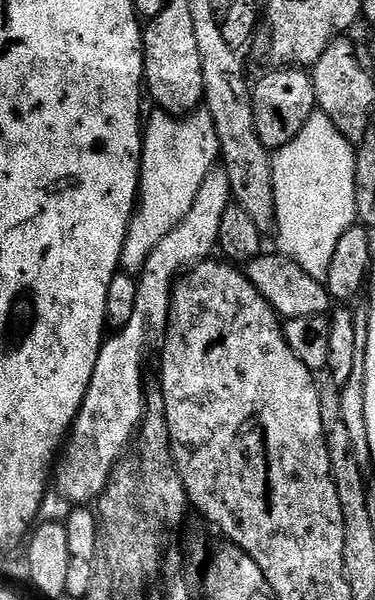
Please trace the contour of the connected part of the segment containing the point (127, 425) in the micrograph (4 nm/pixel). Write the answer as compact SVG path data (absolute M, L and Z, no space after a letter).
M215 165L206 173L185 219L162 237L138 272L138 301L134 305L134 317L112 333L116 335L109 334L100 346L98 365L94 365L94 377L90 377L90 389L86 389L82 409L72 422L72 430L54 467L55 486L56 483L60 486L57 487L59 494L67 497L69 504L88 505L99 499L116 464L133 446L145 413L144 362L152 347L161 346L168 329L172 288L185 271L203 263L217 250L222 213L226 213L233 203L228 170Z

